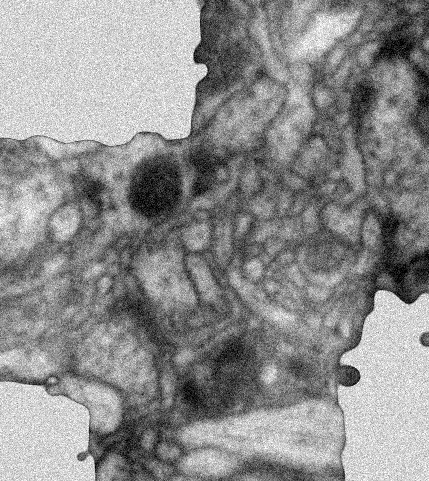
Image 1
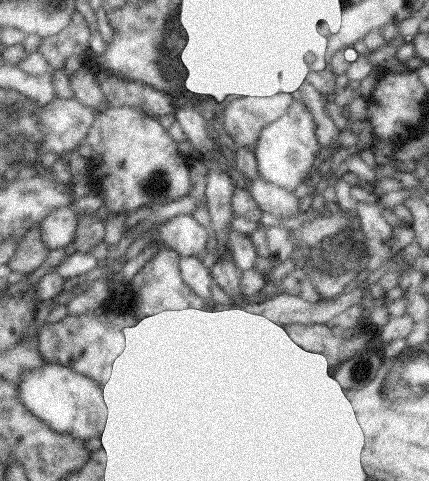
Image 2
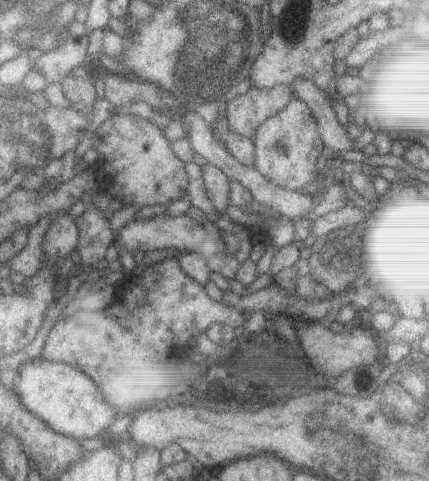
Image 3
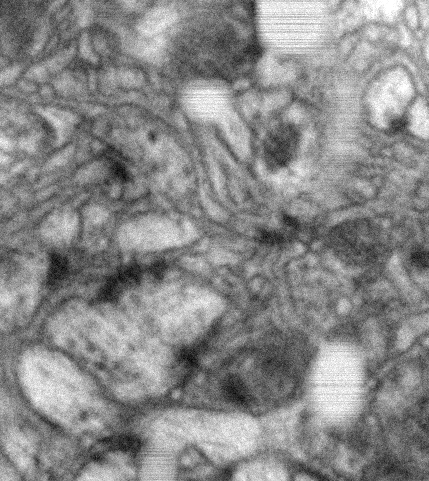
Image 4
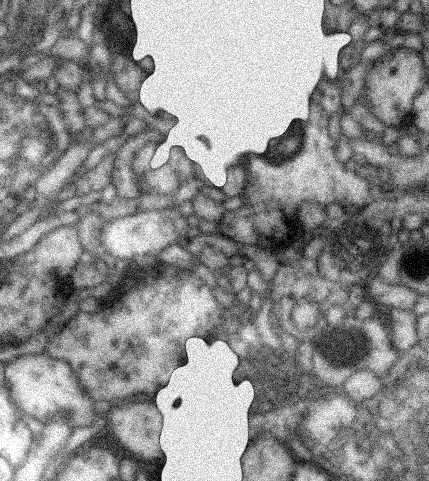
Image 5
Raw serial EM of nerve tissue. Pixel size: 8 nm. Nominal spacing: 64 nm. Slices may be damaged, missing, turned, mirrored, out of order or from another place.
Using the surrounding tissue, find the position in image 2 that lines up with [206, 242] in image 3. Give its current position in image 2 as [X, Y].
[205, 247]

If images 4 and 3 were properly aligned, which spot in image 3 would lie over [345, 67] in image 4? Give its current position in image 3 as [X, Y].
[351, 60]

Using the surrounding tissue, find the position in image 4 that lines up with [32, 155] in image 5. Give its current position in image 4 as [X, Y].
[31, 147]

